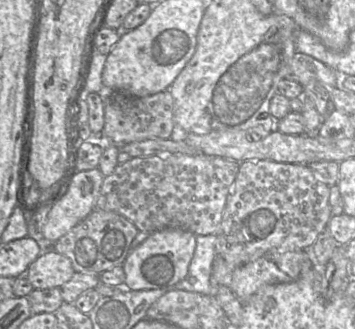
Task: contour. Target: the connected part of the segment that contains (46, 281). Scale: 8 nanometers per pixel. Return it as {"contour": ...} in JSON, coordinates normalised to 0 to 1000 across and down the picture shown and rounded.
{"contour":[[[149,757],[124,760],[70,839],[96,878],[138,878],[189,860],[211,833],[200,793]]]}

